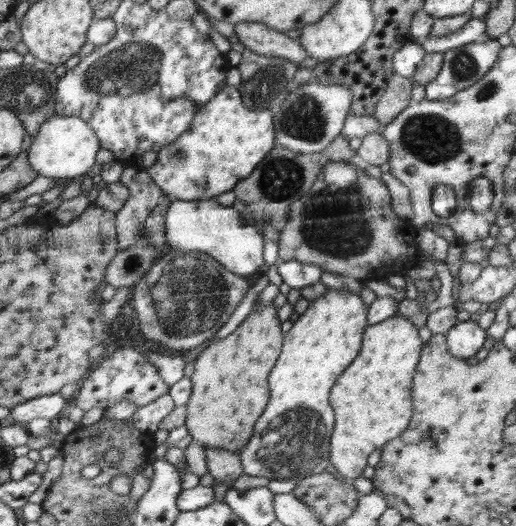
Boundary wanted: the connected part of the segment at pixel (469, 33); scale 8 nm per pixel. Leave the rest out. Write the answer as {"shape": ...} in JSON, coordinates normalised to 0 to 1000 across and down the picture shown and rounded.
{"shape":[[[913,32],[886,61],[855,72],[837,72],[829,67],[816,72],[816,86],[822,87],[824,99],[857,99],[897,87],[899,84],[913,84],[924,78],[924,72],[942,61],[942,42],[936,34]]]}

